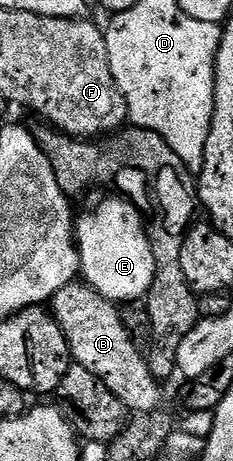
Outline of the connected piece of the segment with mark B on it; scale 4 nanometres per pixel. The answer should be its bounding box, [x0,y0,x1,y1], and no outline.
[50,282,164,414]

